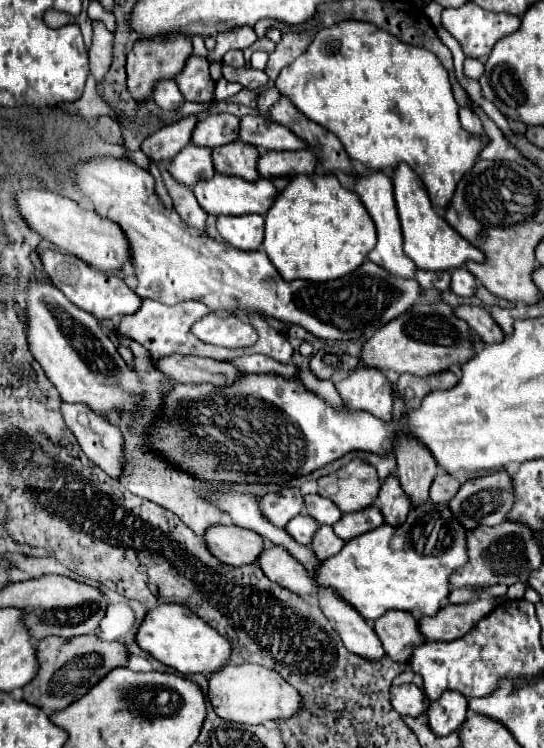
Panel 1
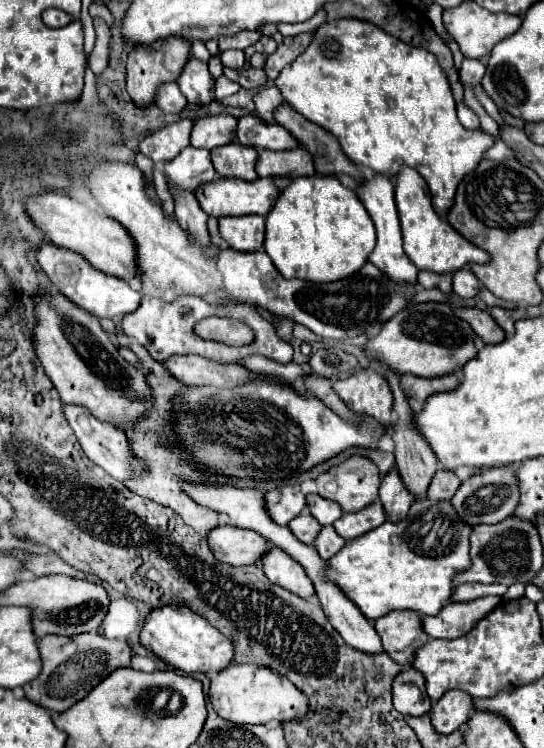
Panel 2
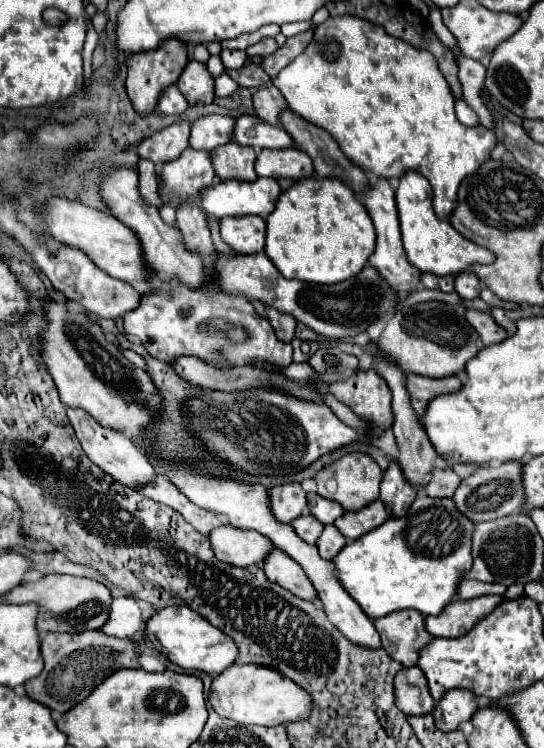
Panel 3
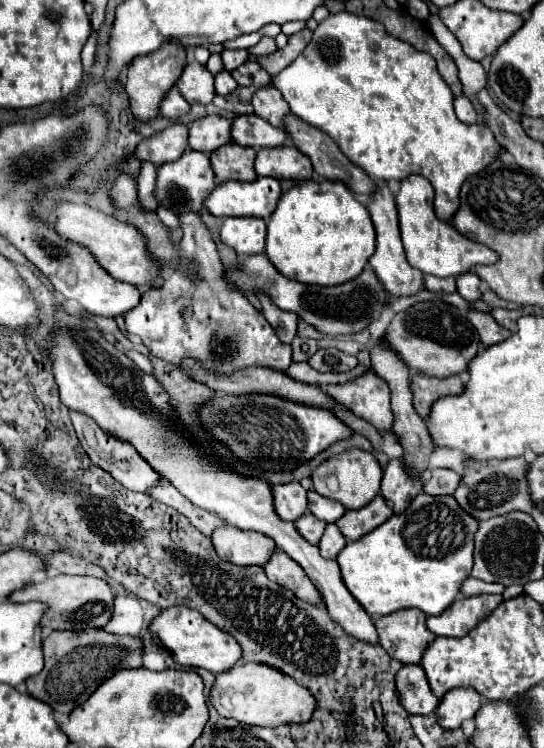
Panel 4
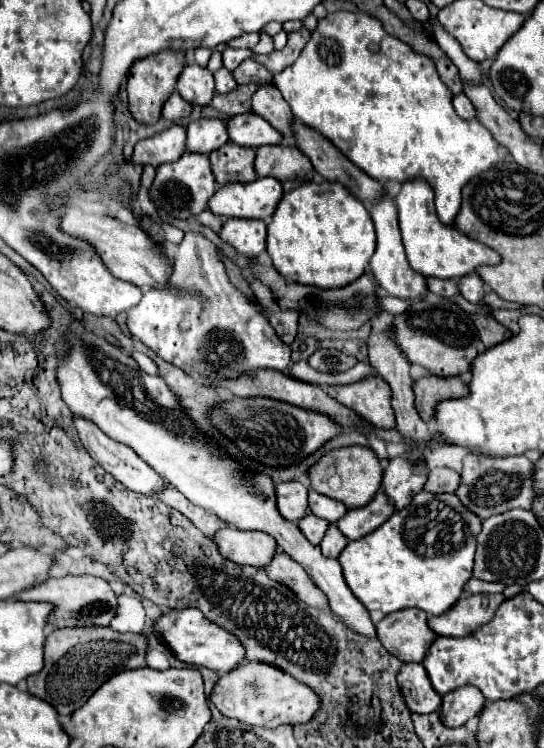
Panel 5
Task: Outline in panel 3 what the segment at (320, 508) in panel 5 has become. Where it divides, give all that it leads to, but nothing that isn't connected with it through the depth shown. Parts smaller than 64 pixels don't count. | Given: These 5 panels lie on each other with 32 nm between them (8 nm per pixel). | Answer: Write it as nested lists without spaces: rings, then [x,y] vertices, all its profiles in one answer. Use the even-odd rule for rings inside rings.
[[[314,492],[308,494],[308,508],[322,524],[334,524],[334,520],[338,520],[344,514],[340,504],[336,504],[334,500],[322,498],[320,494],[314,494]]]

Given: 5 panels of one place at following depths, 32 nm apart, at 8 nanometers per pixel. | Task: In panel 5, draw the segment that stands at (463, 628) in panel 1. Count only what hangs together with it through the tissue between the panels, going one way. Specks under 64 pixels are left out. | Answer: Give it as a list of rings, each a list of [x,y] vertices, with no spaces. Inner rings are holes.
[[[470,594],[460,598],[450,612],[432,616],[428,626],[438,636],[468,636],[482,624],[488,624],[496,608],[504,602],[504,594]]]

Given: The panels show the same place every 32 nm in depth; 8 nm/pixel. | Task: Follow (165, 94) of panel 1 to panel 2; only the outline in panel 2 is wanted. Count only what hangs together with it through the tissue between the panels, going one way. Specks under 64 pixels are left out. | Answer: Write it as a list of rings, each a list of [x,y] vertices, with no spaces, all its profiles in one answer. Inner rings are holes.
[[[170,82],[170,84],[164,84],[160,90],[158,90],[158,96],[156,96],[156,106],[164,112],[164,114],[180,114],[184,108],[186,108],[186,100],[182,96],[182,92],[178,90],[178,84],[176,82]]]

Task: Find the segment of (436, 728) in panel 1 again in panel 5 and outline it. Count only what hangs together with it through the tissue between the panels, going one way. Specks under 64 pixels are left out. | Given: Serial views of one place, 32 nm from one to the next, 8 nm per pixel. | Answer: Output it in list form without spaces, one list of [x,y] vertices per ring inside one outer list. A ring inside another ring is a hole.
[[[456,688],[442,696],[440,718],[450,728],[462,726],[468,718],[482,712],[484,702],[486,700],[484,696],[480,696],[478,688]]]

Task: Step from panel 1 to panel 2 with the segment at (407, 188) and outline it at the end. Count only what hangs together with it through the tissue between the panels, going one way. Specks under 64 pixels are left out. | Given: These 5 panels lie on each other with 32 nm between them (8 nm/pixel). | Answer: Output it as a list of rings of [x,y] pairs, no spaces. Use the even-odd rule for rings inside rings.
[[[402,168],[398,174],[396,184],[396,204],[398,204],[398,216],[404,236],[404,252],[412,260],[412,264],[418,270],[428,270],[436,274],[454,274],[462,270],[468,264],[488,264],[490,254],[476,244],[468,242],[464,236],[460,236],[446,220],[442,220],[430,202],[430,190],[426,186],[426,180],[412,168]]]

